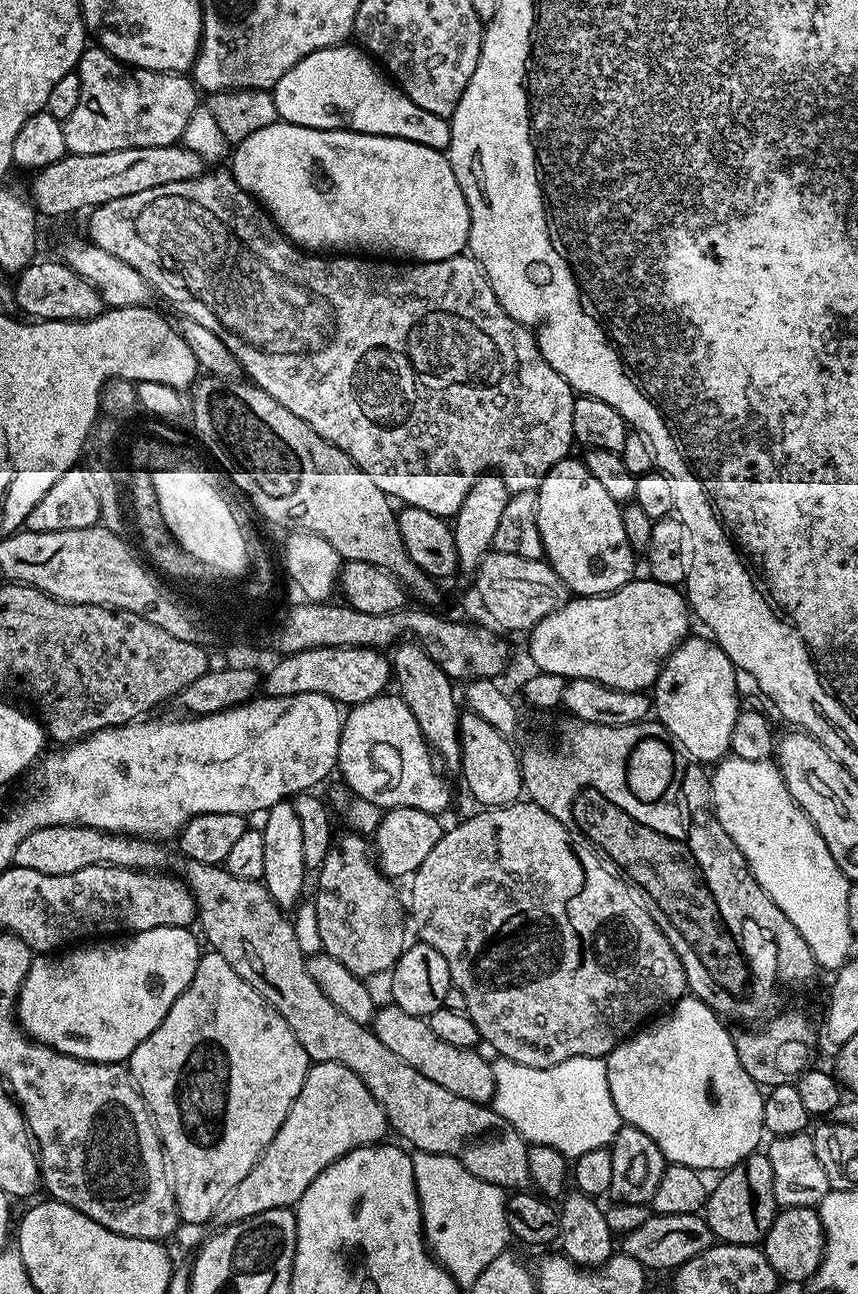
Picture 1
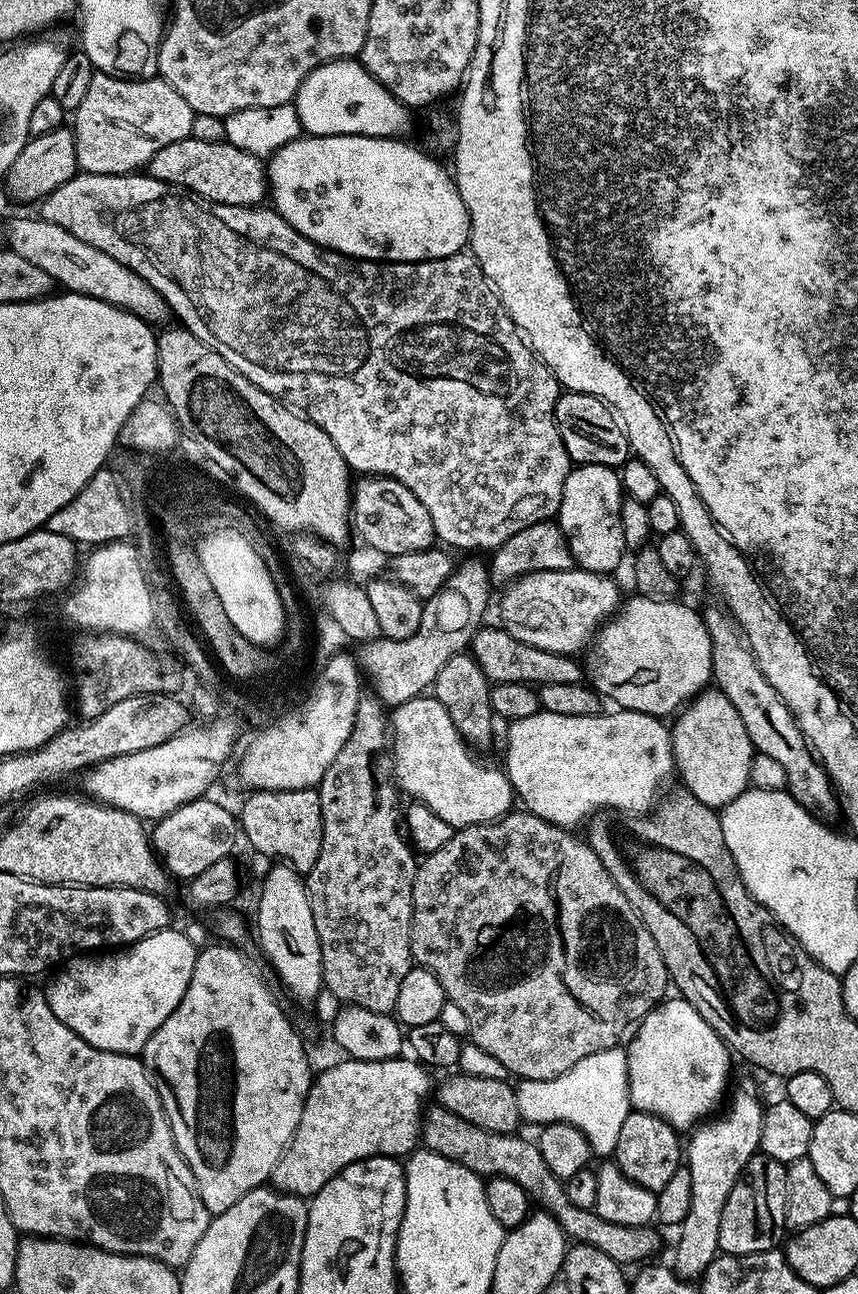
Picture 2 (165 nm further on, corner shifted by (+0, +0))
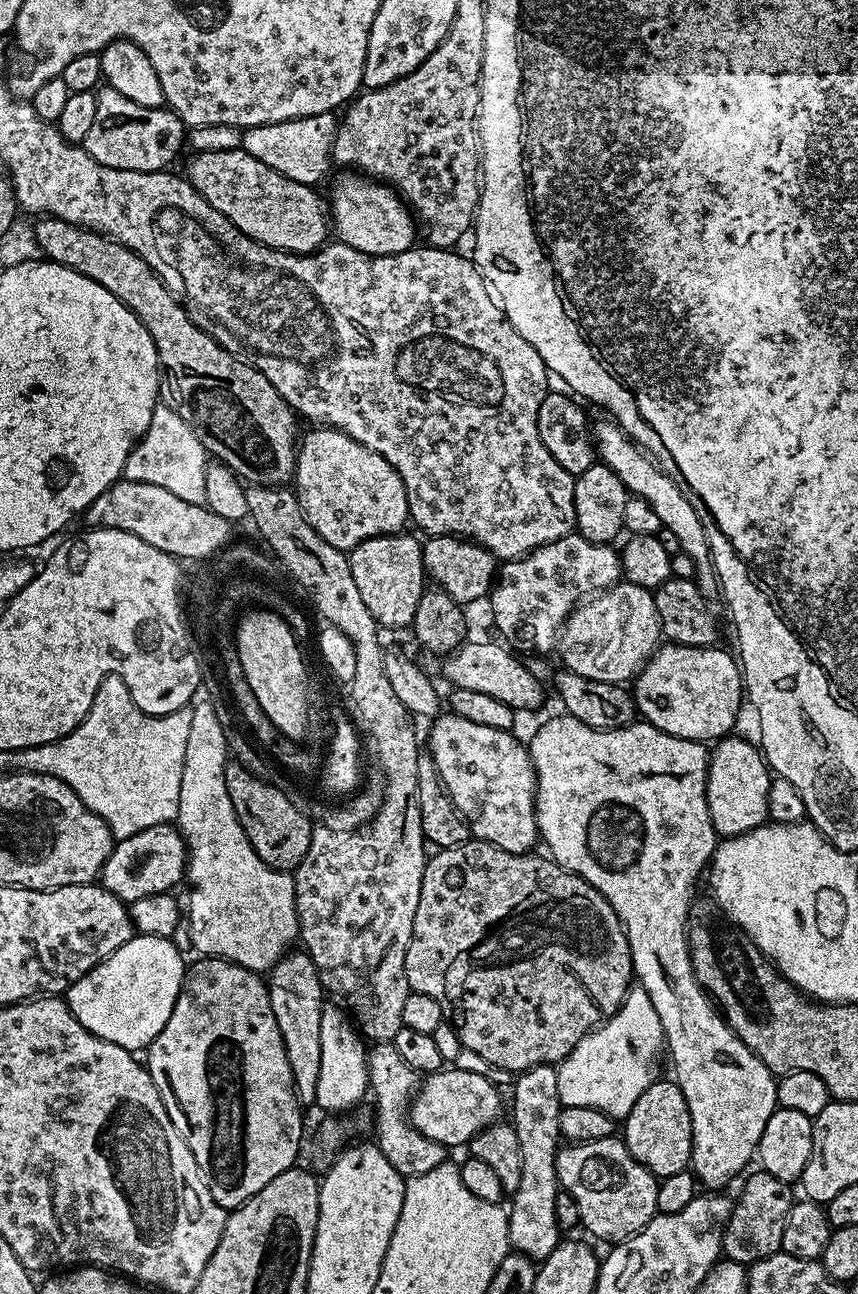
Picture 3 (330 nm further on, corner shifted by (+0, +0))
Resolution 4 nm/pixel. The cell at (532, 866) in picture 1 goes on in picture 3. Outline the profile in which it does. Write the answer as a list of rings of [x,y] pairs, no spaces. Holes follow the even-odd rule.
[[[469,838],[465,844],[458,846],[450,846],[449,848],[441,848],[433,851],[427,857],[424,873],[422,874],[422,894],[418,898],[418,910],[414,914],[414,930],[410,934],[410,946],[406,950],[406,978],[408,979],[408,987],[411,991],[418,994],[430,994],[430,998],[434,998],[434,1002],[438,1002],[438,1006],[442,1006],[447,1023],[451,1024],[452,1028],[458,1034],[460,1039],[460,1047],[464,1050],[472,1050],[479,1057],[484,1058],[486,1062],[493,1065],[495,1068],[500,1068],[509,1074],[519,1074],[525,1072],[528,1068],[533,1068],[539,1064],[550,1064],[553,1066],[559,1065],[561,1060],[564,1060],[572,1053],[574,1046],[578,1046],[578,1042],[594,1028],[599,1028],[605,1020],[609,1020],[612,1015],[617,1012],[622,1006],[622,1002],[628,996],[628,989],[633,987],[634,973],[632,970],[632,959],[630,958],[630,942],[624,933],[624,924],[618,918],[618,914],[614,910],[614,906],[610,906],[610,902],[606,902],[606,898],[594,886],[590,886],[590,882],[586,882],[578,874],[567,872],[567,870],[555,860],[547,855],[536,856],[537,854],[529,854],[526,852],[507,852],[498,846],[494,846],[485,840]]]

